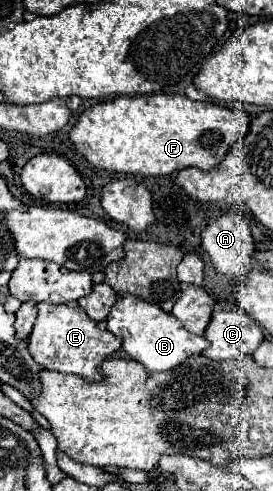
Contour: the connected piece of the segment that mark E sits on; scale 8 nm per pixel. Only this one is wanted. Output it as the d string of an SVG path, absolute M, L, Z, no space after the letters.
M39 303L39 315L33 325L33 333L29 337L29 353L49 371L61 373L75 373L85 377L87 381L103 379L99 367L105 359L109 359L115 351L121 349L121 337L99 329L99 325L89 319L89 315L81 307L67 307L67 305L49 305Z

